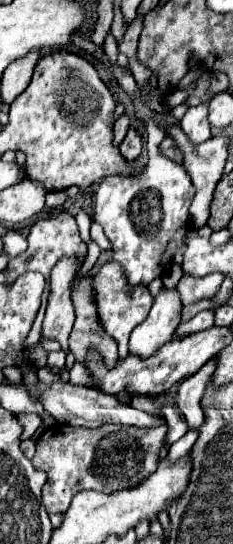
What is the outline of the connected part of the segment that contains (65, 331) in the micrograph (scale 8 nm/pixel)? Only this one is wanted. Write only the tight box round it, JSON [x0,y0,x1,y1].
[43,257,79,353]

